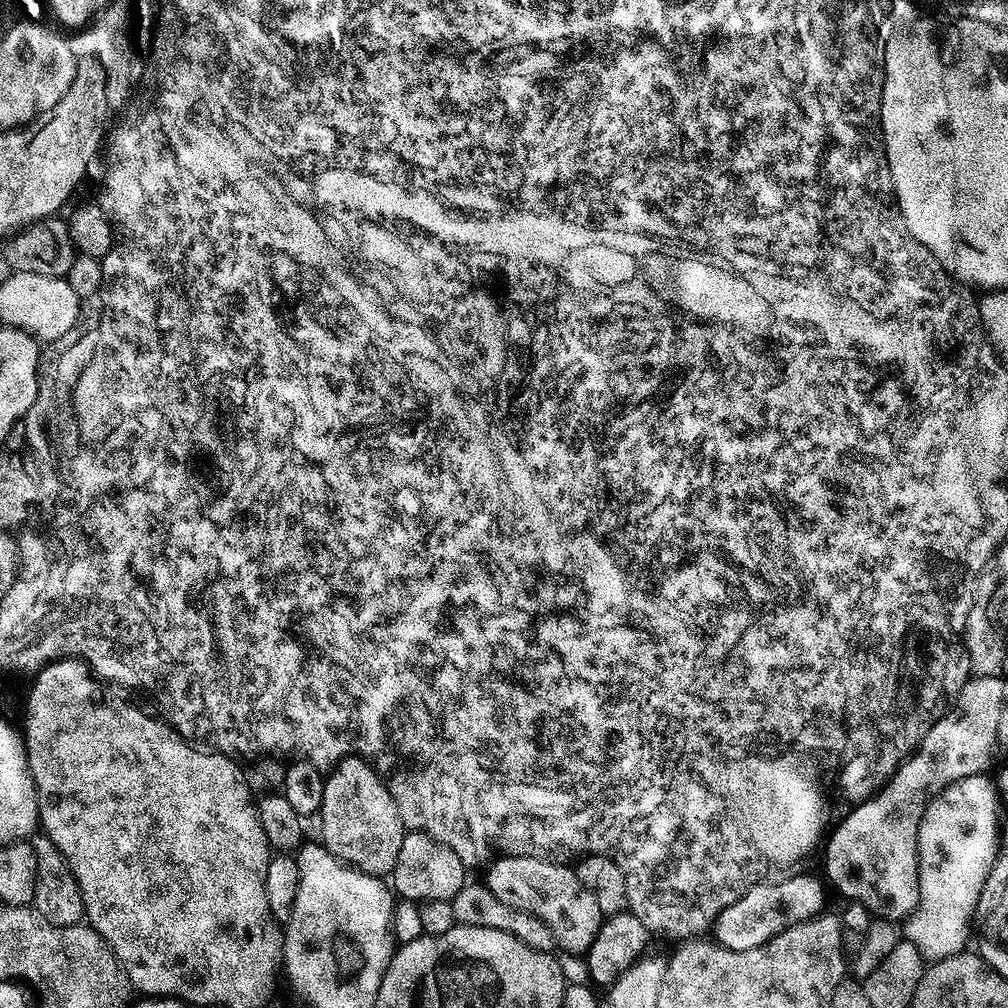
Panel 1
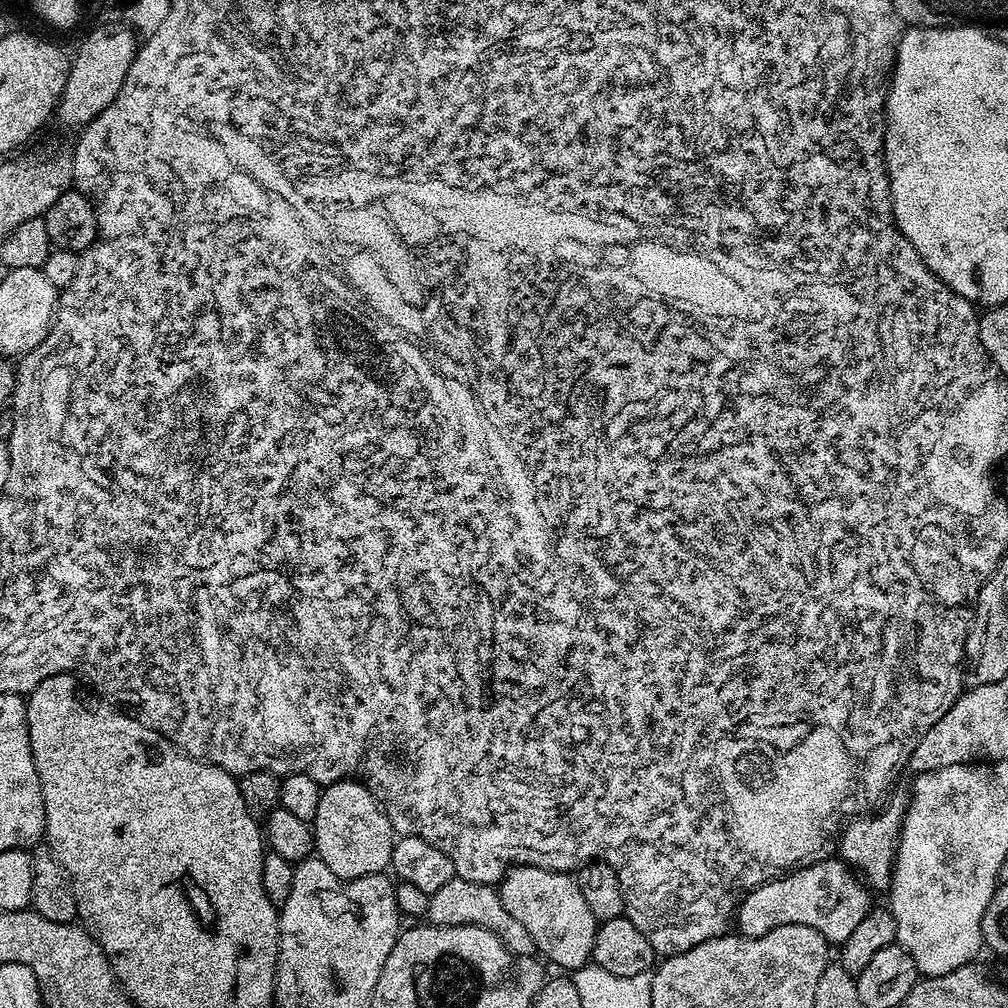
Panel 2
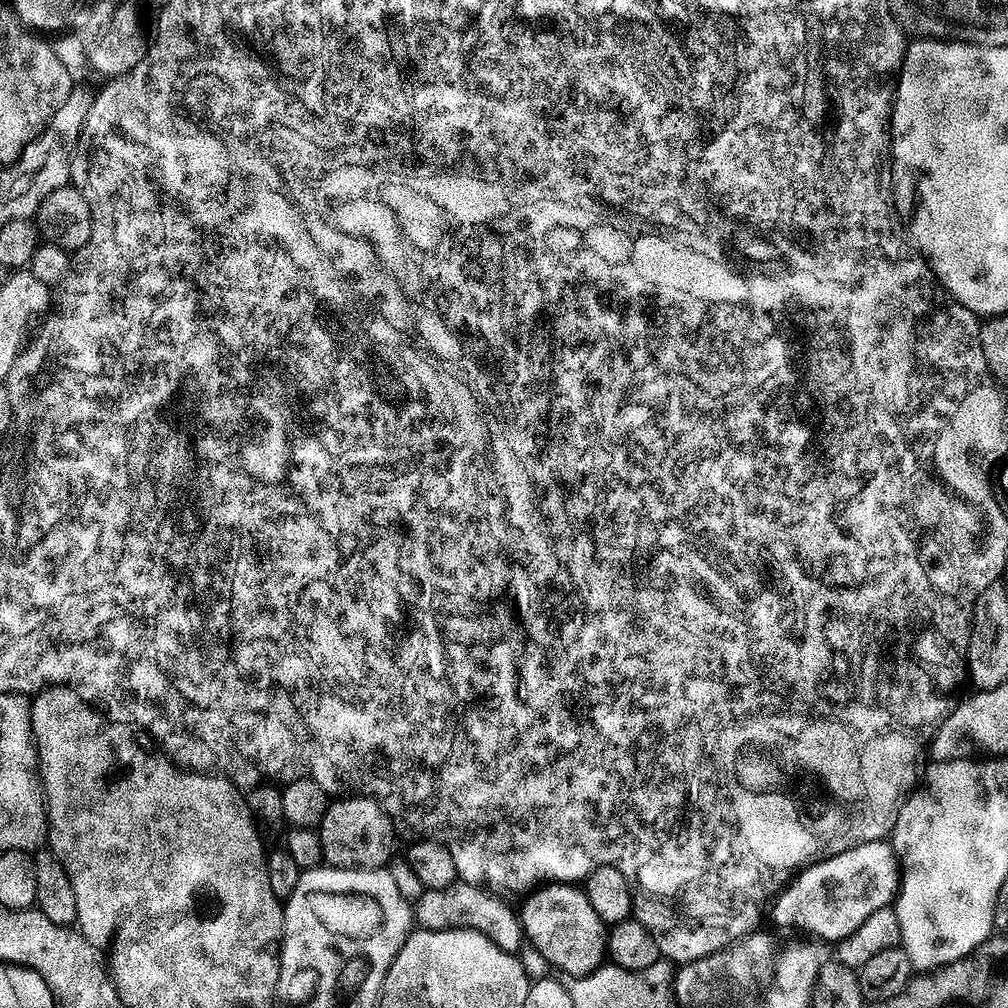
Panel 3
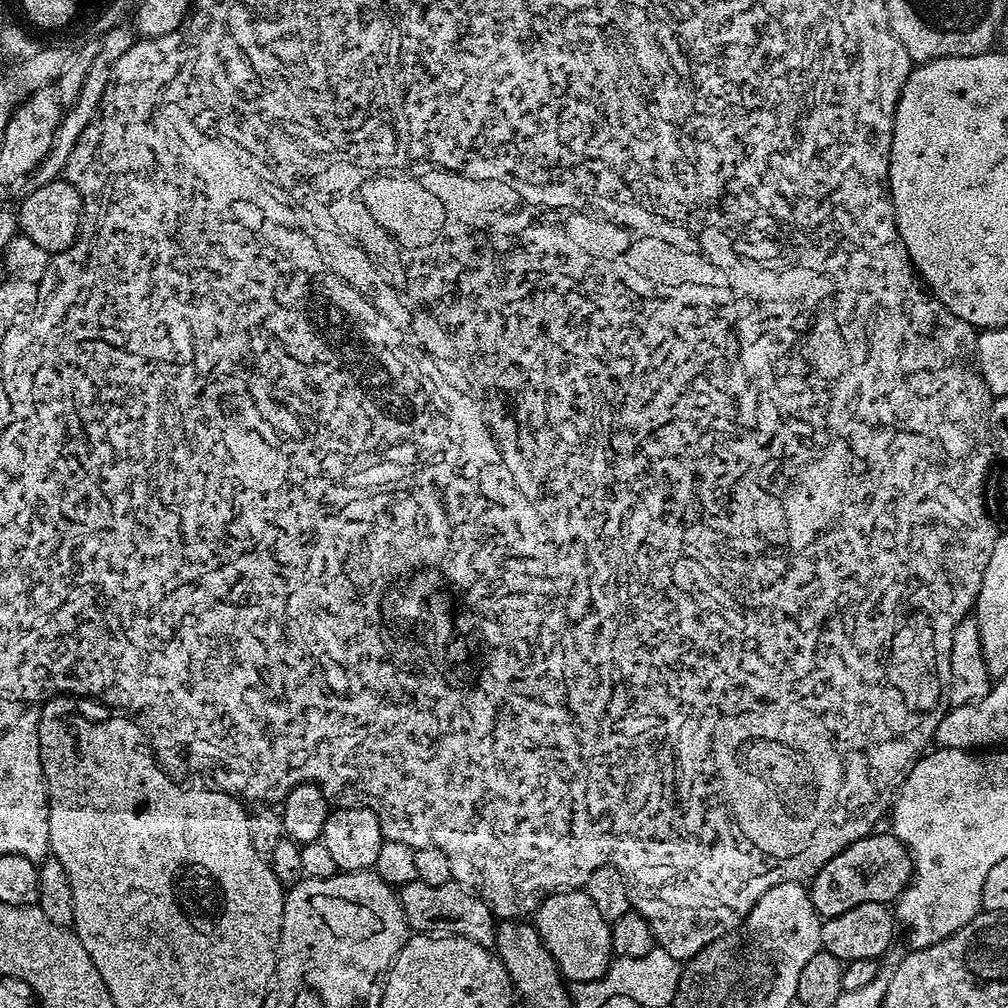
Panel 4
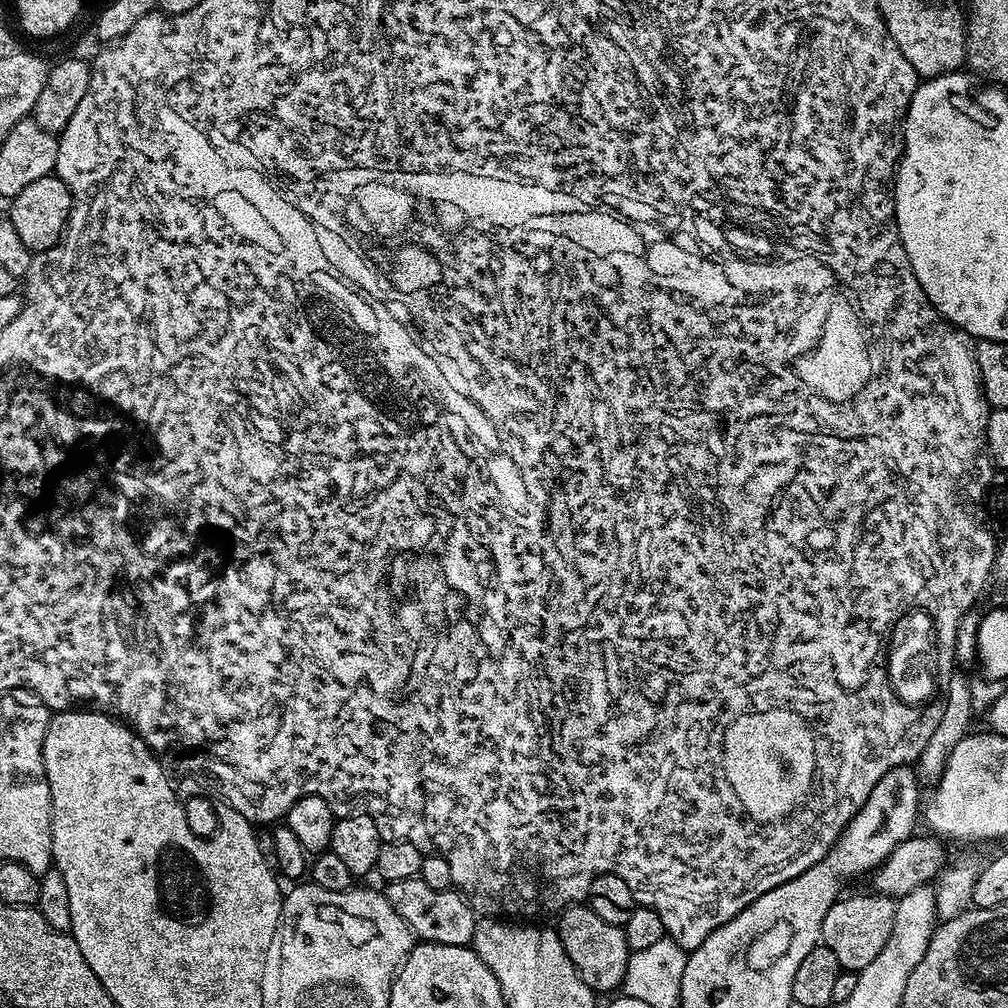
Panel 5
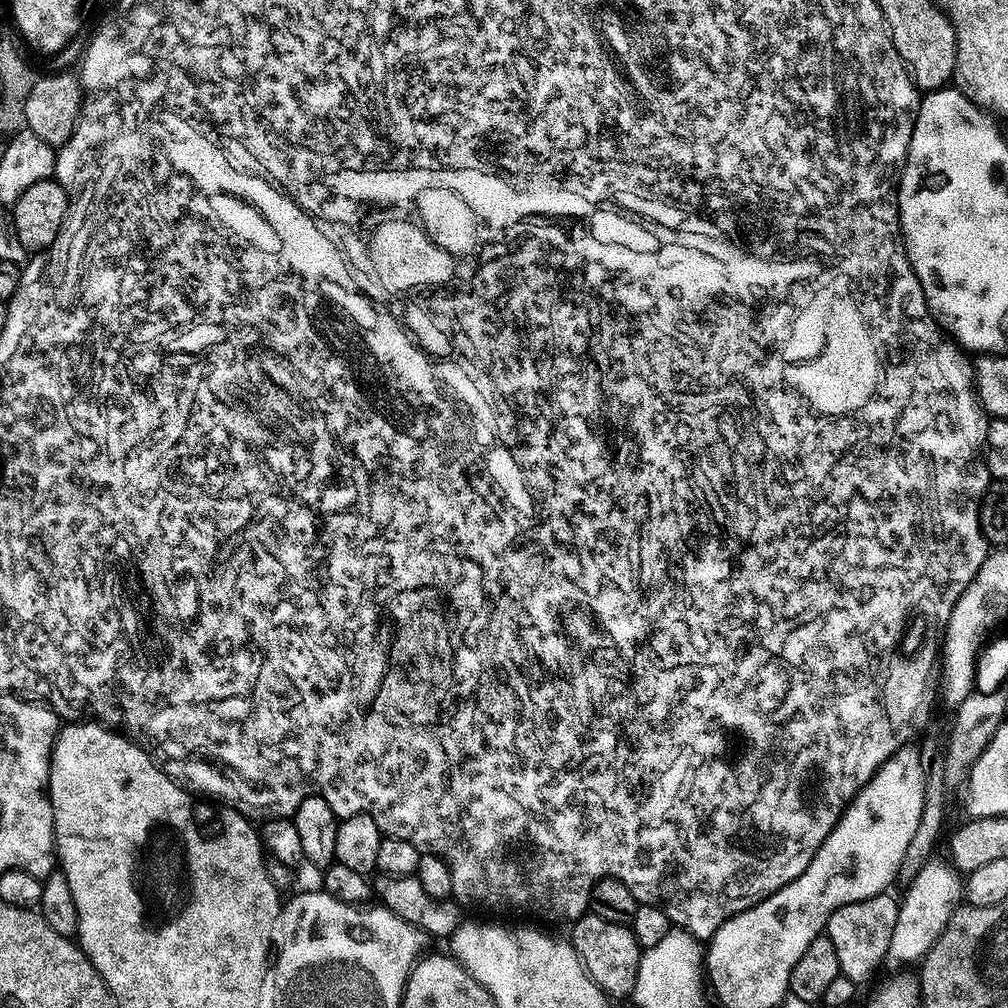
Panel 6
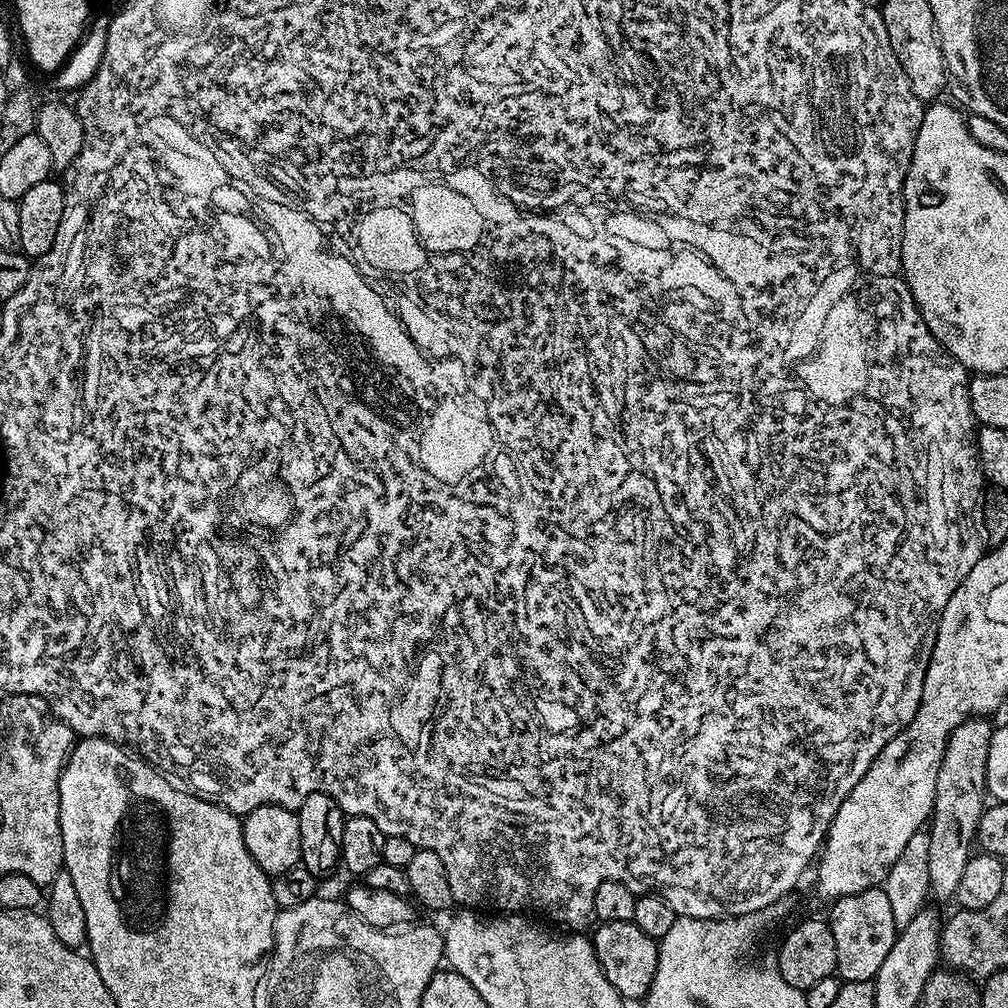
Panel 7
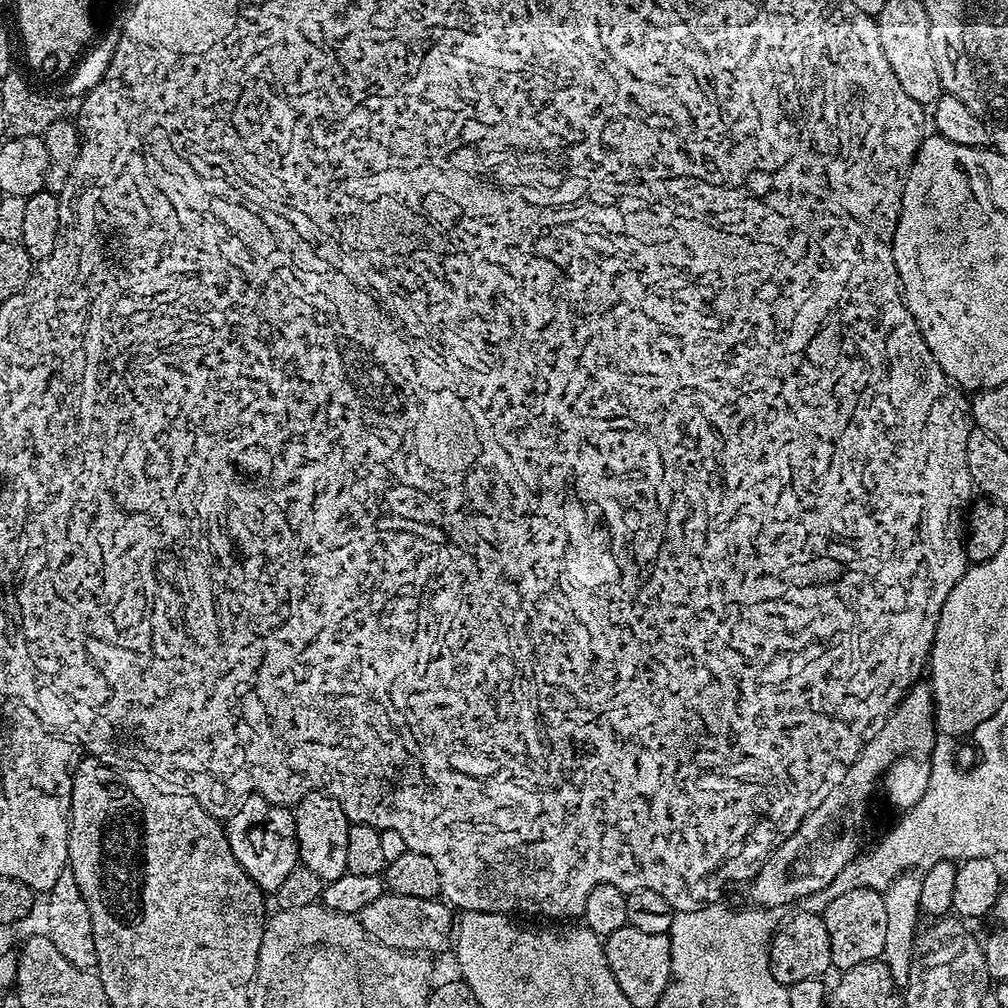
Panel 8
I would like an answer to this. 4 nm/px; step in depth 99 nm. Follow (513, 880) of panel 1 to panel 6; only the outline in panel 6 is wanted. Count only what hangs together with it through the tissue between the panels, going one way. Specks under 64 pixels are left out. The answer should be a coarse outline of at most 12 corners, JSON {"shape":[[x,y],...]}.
{"shape":[[586,914],[572,949],[609,998],[631,997],[642,949],[631,927]]}

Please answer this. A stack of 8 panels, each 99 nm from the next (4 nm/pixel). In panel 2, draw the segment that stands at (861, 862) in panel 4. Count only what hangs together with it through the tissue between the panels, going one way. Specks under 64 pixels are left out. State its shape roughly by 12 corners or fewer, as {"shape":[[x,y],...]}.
{"shape":[[817,859],[749,892],[734,924],[810,926],[839,946],[873,907],[843,860]]}

